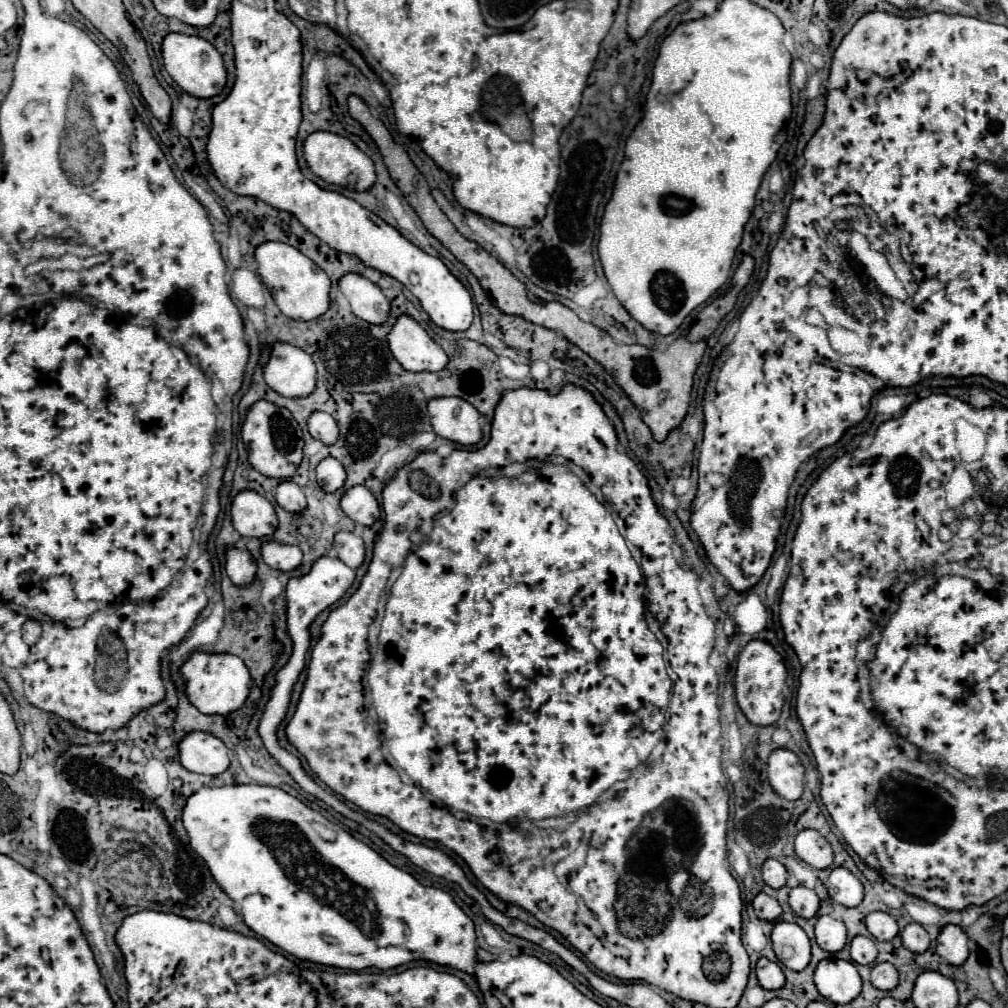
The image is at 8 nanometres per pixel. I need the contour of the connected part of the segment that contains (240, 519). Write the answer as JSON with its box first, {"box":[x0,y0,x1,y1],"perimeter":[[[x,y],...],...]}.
{"box":[230,489,278,537],"perimeter":[[[244,489],[232,499],[230,517],[242,537],[270,537],[278,525],[272,503],[252,489]]]}

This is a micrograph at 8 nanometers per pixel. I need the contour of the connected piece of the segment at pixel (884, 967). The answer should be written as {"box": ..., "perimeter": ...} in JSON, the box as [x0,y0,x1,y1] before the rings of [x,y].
{"box":[870,963,898,991],"perimeter":[[[876,963],[872,967],[872,975],[870,975],[870,981],[876,989],[882,989],[882,991],[890,991],[898,985],[898,971],[892,963]]]}

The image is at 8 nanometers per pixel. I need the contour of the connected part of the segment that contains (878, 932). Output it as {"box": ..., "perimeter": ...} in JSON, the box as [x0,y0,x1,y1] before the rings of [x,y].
{"box":[866,911,898,941],"perimeter":[[[874,911],[866,917],[866,927],[868,931],[878,939],[878,941],[890,941],[898,935],[898,925],[896,919],[884,911]]]}

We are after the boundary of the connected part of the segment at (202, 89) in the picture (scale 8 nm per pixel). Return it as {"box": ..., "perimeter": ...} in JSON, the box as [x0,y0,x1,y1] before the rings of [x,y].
{"box":[162,33,226,97],"perimeter":[[[168,33],[162,41],[162,57],[168,75],[190,95],[196,97],[214,97],[226,85],[226,69],[222,63],[222,55],[202,37],[184,35],[184,33]]]}

